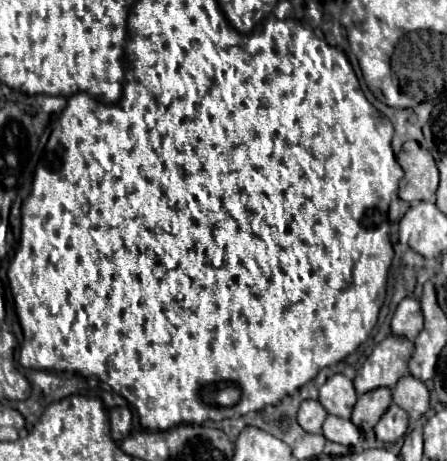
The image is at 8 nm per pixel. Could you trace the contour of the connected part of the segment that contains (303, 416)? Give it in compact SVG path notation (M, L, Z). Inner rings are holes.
M303 401L297 411L297 423L307 433L321 433L321 425L327 417L327 411L323 411L323 405L319 401Z

